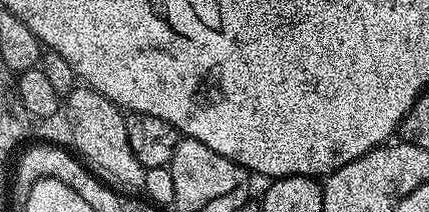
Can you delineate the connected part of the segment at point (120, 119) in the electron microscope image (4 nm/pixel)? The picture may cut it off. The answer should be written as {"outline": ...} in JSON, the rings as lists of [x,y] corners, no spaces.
{"outline":[[[84,85],[74,86],[67,96],[67,111],[69,107],[69,131],[73,134],[73,143],[77,146],[76,154],[83,163],[102,183],[106,183],[113,191],[120,195],[137,195],[144,192],[145,166],[143,166],[131,153],[129,144],[129,124],[122,108],[118,107],[107,97],[103,97],[94,87]]]}

